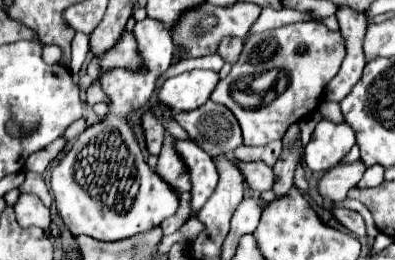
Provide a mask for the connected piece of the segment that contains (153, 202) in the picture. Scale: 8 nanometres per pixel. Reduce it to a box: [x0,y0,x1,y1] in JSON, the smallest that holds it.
[51,19,179,243]

